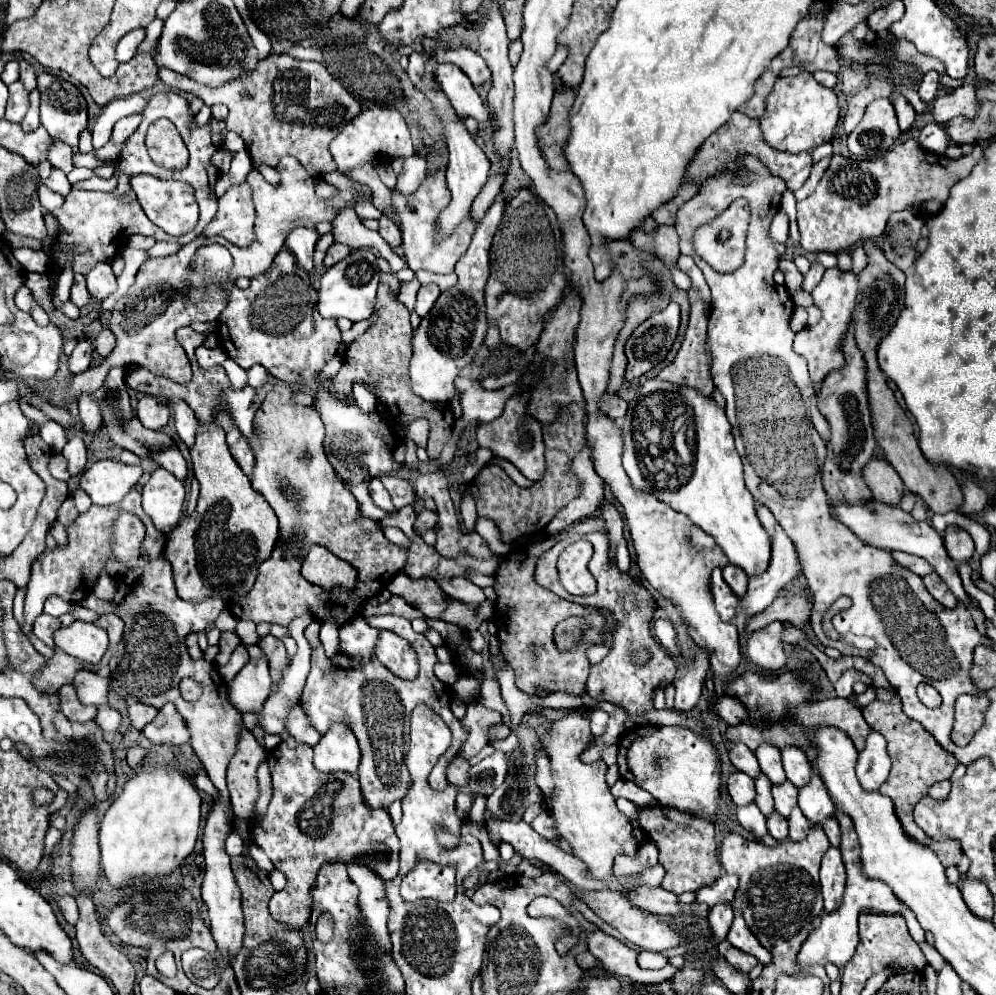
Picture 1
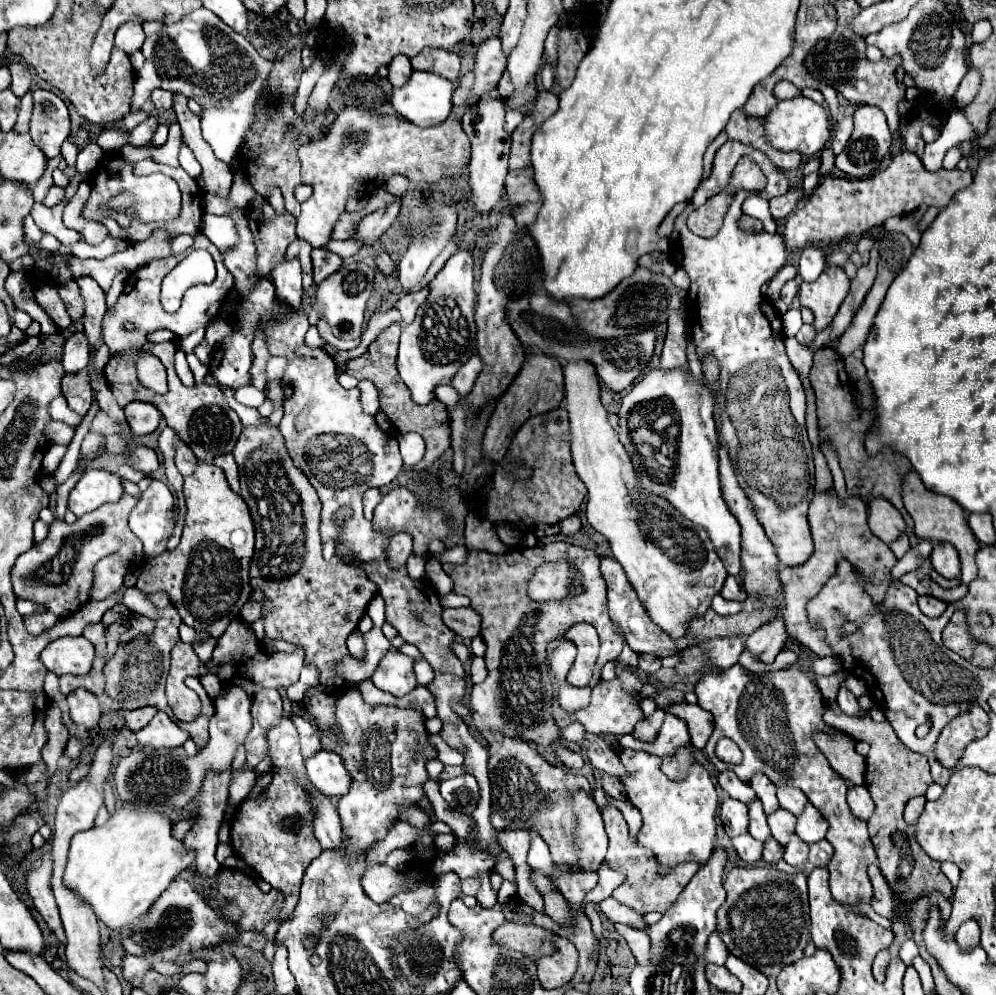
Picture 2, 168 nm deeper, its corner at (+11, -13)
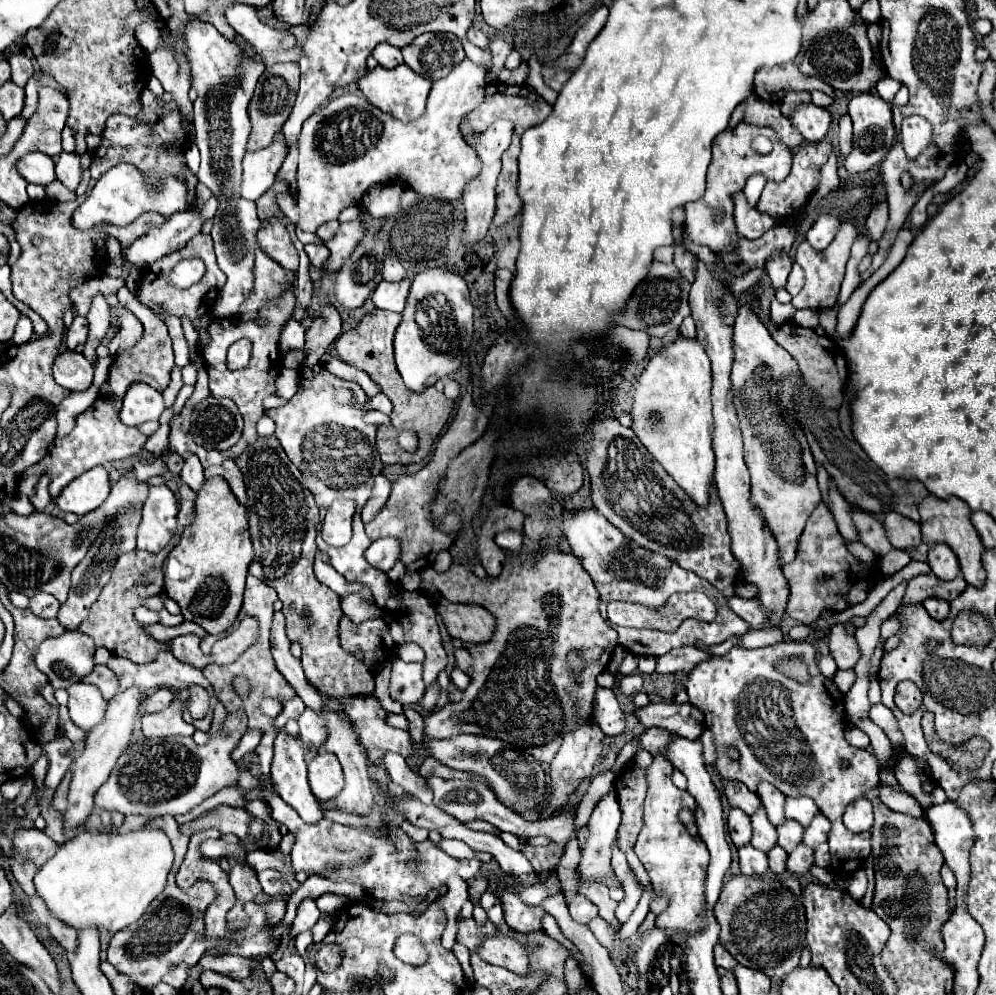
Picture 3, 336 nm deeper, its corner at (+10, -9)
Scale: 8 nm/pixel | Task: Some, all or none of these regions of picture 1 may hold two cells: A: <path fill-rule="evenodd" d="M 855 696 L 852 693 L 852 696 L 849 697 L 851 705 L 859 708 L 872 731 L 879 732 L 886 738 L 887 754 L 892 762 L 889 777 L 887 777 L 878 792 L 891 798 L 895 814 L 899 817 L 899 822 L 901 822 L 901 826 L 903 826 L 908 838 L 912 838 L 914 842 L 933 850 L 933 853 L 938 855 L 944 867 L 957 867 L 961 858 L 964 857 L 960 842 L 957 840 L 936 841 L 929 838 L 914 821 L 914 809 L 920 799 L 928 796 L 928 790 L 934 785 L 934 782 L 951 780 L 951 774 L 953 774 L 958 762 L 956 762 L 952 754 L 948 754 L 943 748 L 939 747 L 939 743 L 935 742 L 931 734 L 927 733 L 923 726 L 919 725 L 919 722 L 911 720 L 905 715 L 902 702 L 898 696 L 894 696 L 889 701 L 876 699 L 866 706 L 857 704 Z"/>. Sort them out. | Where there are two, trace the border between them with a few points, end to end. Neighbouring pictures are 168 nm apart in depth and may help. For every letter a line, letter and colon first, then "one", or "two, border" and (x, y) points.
A: one

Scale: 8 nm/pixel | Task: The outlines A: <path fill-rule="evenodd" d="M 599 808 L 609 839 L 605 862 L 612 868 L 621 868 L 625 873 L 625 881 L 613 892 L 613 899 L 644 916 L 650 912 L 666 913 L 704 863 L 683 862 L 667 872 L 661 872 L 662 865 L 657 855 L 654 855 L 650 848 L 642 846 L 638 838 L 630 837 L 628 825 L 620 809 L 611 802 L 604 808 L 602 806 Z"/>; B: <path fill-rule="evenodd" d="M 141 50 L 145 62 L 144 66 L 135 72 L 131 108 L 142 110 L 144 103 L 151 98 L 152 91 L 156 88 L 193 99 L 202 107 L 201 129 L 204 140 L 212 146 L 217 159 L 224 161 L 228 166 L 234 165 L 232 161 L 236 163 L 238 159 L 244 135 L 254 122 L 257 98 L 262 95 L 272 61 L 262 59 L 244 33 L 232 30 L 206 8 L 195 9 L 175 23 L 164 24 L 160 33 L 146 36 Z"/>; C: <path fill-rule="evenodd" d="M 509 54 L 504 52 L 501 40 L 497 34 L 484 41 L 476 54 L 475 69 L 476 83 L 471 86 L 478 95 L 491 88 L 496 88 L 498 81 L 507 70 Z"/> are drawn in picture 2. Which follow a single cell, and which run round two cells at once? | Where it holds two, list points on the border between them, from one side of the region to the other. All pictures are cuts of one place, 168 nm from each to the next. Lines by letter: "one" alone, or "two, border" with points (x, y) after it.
A: one
B: one
C: one

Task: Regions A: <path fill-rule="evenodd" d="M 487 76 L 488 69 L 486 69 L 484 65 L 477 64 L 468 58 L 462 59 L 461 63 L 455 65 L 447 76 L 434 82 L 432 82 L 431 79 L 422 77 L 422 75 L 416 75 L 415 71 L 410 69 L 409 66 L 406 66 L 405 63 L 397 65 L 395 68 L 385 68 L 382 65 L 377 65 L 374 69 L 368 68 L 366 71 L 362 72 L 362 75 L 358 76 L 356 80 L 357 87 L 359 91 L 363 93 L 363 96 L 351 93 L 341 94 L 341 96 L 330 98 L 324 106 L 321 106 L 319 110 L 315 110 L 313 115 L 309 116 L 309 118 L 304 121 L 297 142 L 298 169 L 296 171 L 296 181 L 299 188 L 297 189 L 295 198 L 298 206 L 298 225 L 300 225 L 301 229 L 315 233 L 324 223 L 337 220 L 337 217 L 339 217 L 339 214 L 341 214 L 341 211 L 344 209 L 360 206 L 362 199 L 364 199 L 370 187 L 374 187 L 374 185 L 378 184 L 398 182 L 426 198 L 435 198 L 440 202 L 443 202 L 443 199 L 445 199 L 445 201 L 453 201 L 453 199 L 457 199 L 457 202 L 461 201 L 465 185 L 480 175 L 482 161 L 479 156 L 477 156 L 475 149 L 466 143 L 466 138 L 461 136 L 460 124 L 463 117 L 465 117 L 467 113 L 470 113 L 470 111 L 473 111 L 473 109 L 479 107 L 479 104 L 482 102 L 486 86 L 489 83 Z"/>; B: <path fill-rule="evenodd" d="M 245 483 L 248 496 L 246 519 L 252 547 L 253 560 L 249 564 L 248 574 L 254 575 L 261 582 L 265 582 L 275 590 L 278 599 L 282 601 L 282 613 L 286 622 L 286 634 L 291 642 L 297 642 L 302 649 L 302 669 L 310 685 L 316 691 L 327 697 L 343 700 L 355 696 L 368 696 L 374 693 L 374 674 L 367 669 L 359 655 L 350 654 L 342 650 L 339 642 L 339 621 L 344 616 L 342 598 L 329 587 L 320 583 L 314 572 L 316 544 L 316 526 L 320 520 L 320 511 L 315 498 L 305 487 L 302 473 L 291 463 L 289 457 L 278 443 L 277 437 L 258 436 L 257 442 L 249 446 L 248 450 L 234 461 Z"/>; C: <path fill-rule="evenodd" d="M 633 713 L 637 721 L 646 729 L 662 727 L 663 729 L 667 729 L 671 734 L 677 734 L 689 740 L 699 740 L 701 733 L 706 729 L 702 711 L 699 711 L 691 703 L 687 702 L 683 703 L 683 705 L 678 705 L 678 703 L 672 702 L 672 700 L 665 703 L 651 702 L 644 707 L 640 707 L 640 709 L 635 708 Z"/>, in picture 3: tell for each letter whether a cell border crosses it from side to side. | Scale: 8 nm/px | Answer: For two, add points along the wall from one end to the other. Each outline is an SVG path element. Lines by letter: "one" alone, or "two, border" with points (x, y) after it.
A: two, border (432, 82), (424, 112), (409, 122), (403, 122), (385, 113), (363, 96)
B: one
C: one

